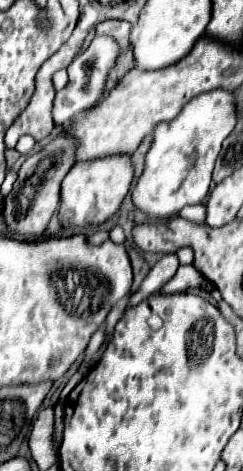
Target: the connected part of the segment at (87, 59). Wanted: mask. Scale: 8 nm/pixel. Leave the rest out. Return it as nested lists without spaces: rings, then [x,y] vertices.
[[[95,37],[89,43],[89,47],[83,53],[79,53],[79,57],[67,69],[67,73],[69,73],[67,87],[63,91],[59,91],[55,97],[55,105],[53,105],[53,123],[55,125],[67,125],[75,115],[79,115],[81,111],[85,111],[97,103],[97,99],[101,97],[101,87],[105,85],[107,73],[113,69],[113,63],[117,59],[117,51],[119,51],[119,43],[113,43],[113,39]]]

